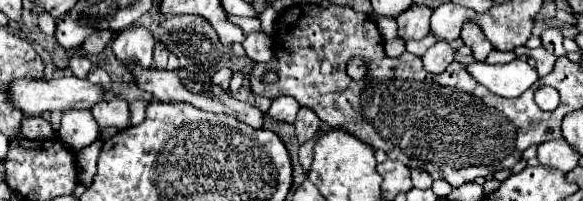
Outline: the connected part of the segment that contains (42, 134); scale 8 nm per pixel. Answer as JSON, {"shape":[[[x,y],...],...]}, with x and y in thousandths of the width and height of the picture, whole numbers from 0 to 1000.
{"shape":[[[50,577],[39,597],[39,627],[36,627],[36,667],[50,697],[84,697],[91,687],[94,647],[87,627],[87,607],[81,607],[77,587],[70,577]]]}

